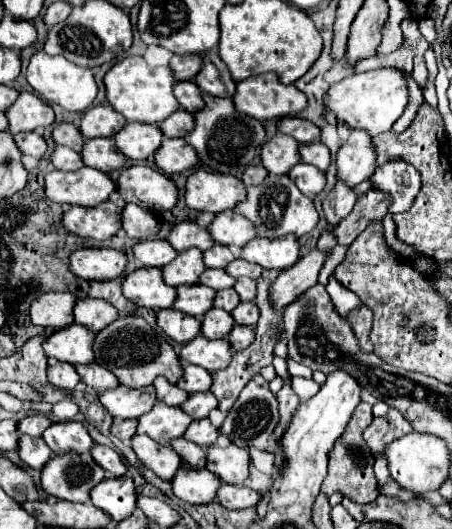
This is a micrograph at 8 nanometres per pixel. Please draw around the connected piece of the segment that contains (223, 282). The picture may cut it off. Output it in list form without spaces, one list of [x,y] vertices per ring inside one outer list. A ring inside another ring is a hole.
[[[205,269],[205,273],[203,273],[201,279],[199,279],[201,285],[207,285],[207,287],[211,287],[211,289],[215,289],[215,291],[233,287],[235,281],[237,281],[237,279],[231,277],[231,275],[227,275],[225,269]]]

